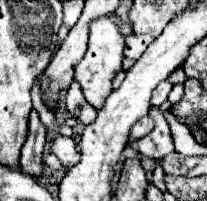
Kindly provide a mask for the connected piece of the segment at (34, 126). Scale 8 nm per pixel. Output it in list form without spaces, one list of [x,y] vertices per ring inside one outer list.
[[[33,109],[29,115],[29,137],[21,149],[21,165],[19,169],[33,179],[41,177],[43,173],[43,147],[45,147],[47,129],[43,127],[37,111]]]

